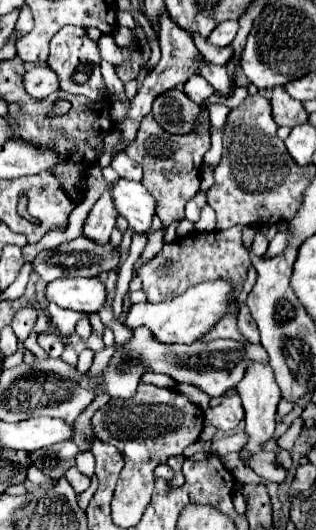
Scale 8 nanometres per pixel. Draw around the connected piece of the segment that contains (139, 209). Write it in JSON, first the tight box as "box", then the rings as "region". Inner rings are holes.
{"box":[110,178,154,232],"region":[[[118,178],[116,182],[112,182],[110,194],[118,210],[118,216],[126,218],[130,228],[134,228],[136,232],[150,232],[154,200],[140,182]]]}

